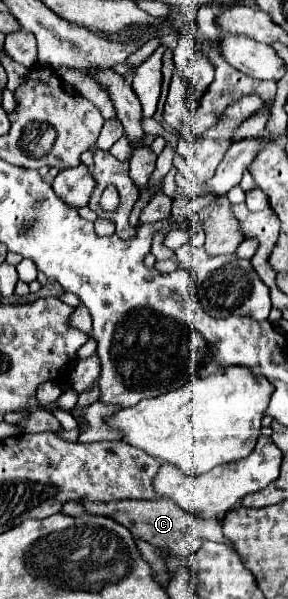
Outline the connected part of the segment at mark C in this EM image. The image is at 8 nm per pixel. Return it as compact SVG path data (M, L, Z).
M161 498L161 500L113 500L113 502L79 500L79 502L83 504L87 514L113 518L115 522L129 528L135 538L145 540L153 546L165 546L179 558L189 558L191 554L195 554L201 548L201 540L205 540L205 538L215 540L215 542L229 542L229 540L225 540L225 536L221 532L219 520L199 520L193 514L187 514L177 504L173 504L171 500L165 500L165 498Z

